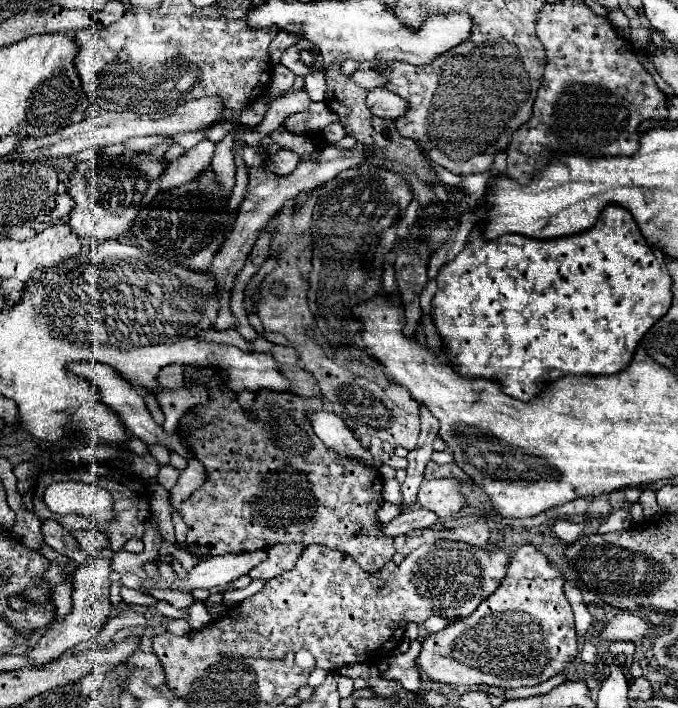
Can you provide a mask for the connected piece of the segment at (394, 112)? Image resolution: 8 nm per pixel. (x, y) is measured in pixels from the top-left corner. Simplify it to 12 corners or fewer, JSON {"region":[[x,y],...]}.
{"region":[[371,89],[367,107],[377,117],[397,119],[409,105],[397,93]]}

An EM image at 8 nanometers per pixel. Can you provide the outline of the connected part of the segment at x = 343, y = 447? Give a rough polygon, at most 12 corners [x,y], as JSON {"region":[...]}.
{"region":[[309,411],[315,435],[333,451],[379,467],[331,411]]}

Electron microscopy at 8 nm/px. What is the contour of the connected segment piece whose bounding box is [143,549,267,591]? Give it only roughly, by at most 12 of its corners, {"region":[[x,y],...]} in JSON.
{"region":[[267,551],[207,557],[187,579],[173,585],[147,577],[163,589],[211,589],[247,575]]}

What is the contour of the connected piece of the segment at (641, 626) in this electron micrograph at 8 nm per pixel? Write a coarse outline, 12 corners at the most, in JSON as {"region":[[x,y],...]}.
{"region":[[631,613],[615,615],[601,639],[641,641],[653,625]]}

